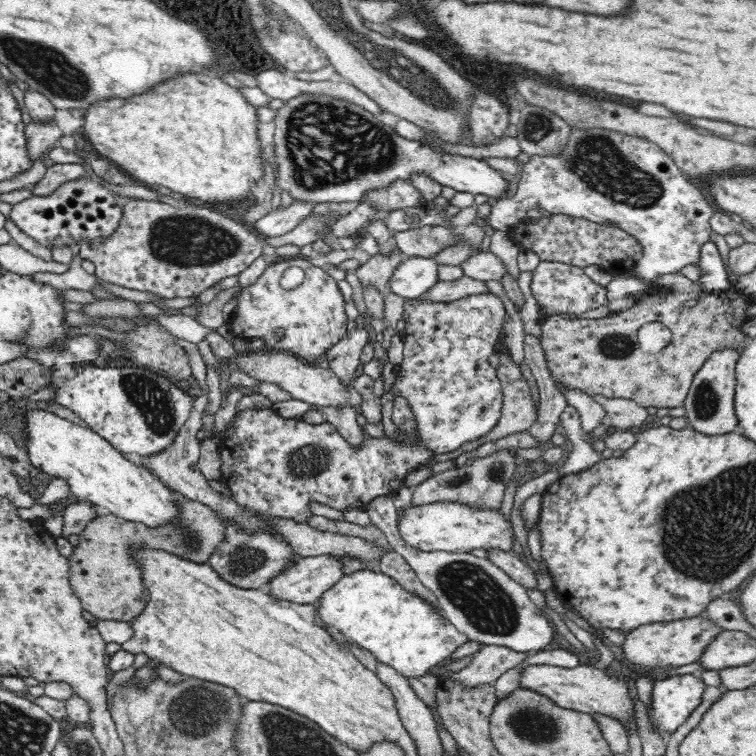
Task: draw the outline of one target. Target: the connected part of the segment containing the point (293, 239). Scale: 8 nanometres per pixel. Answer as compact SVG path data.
M328 210L325 213L316 213L304 219L296 228L282 236L268 236L264 239L266 244L279 247L284 244L306 246L322 239L331 232L333 224L343 217L339 211Z

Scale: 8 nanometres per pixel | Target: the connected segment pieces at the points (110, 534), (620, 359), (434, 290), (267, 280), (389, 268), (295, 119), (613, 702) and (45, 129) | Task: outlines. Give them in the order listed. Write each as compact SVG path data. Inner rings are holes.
M179 496L176 520L160 526L146 526L143 522L130 522L104 511L96 514L74 539L73 552L67 558L70 565L69 580L72 591L93 621L117 620L131 622L144 612L149 601L149 590L144 585L143 564L135 558L136 551L162 550L194 563L206 564L224 540L224 519L210 506L197 500Z
M651 283L644 296L636 299L634 306L598 320L570 320L570 315L547 315L541 320L542 342L548 369L553 381L560 386L580 388L589 394L601 394L606 398L632 398L640 406L656 406L656 408L678 408L684 406L692 382L700 368L713 352L718 350L736 350L742 352L742 342L748 335L744 334L744 324L750 319L747 308L753 300L734 287L718 292L679 292L666 286ZM662 322L672 332L672 341L657 354L642 352L637 344L638 330L644 324Z
M464 275L452 281L442 280L434 284L423 296L434 302L454 302L468 295L484 293L490 293L487 282Z
M303 256L280 257L267 265L262 274L236 295L237 310L227 322L230 333L236 338L262 339L264 350L288 352L307 364L316 364L334 344L347 334L348 316L345 312L345 298L335 277L322 267L310 263ZM290 266L304 270L302 283L295 288L285 289L280 285L282 274ZM277 328L284 329L284 338L276 334Z
M394 250L391 256L374 255L354 271L363 285L373 284L386 296L391 292L388 278L392 276L398 264L400 264L400 252Z
M302 94L291 98L283 108L278 110L274 144L276 158L280 166L278 176L279 190L287 190L297 200L306 202L353 202L374 188L388 186L396 178L410 178L416 170L428 174L434 182L450 186L458 192L483 194L490 200L500 200L509 191L509 183L500 170L494 170L485 160L438 153L421 141L406 140L399 136L390 126L378 122L372 113L359 105L325 95Z
M526 664L520 674L518 674L517 688L522 687L526 690L536 691L538 694L542 694L548 697L552 702L556 703L556 706L560 706L565 709L575 710L586 714L609 714L614 718L617 718L620 722L623 722L625 726L628 726L626 718L633 716L632 698L628 695L628 687L626 683L619 679L613 680L609 678L604 670L598 669L591 664L580 664L576 668L560 668L559 666L550 666L548 664Z
M54 118L40 123L33 120L25 127L25 135L29 155L35 162L44 154L44 150L55 144L61 136L64 136L64 133Z

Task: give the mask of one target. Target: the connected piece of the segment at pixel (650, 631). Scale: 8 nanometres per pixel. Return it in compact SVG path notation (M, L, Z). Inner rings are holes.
M705 612L692 618L652 622L631 630L623 643L624 656L630 664L646 666L646 668L662 668L662 666L686 666L696 662L705 648L723 631Z

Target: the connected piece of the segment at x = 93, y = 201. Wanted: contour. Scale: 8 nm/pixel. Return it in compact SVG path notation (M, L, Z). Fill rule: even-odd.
M86 172L76 180L60 184L48 196L32 195L12 206L8 214L18 228L52 250L54 247L70 247L86 241L90 247L103 243L123 219L124 198L120 197L110 185L93 172Z

